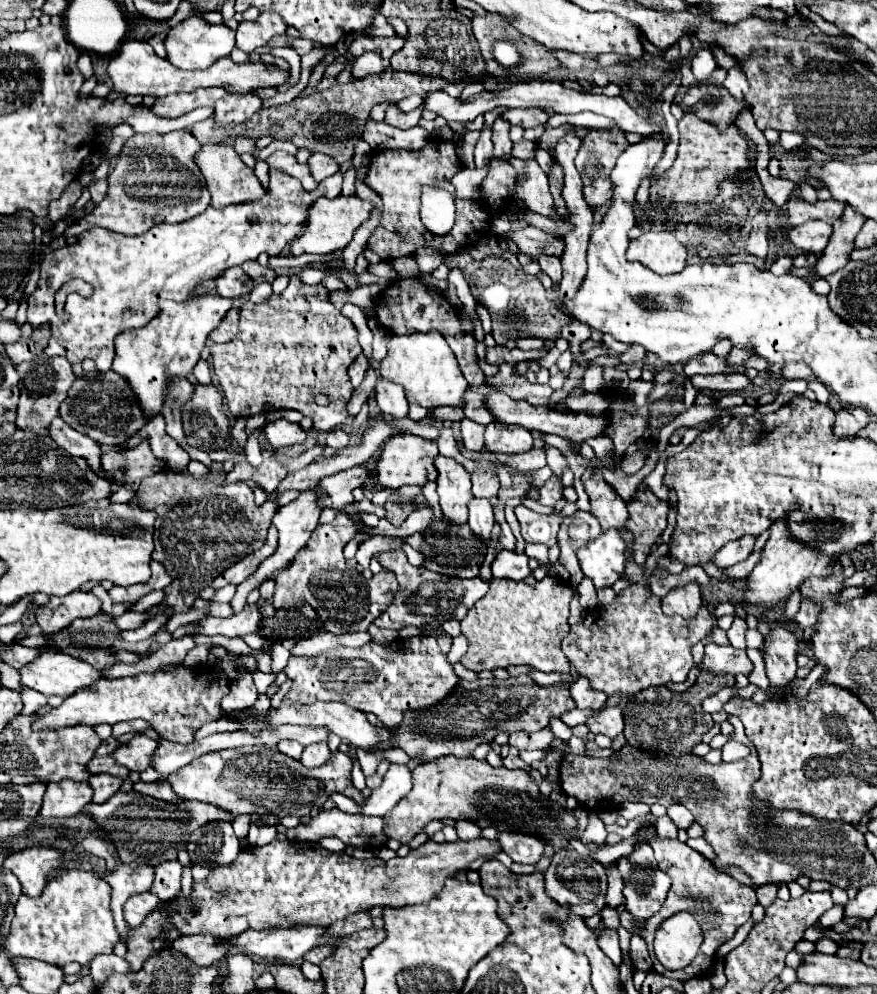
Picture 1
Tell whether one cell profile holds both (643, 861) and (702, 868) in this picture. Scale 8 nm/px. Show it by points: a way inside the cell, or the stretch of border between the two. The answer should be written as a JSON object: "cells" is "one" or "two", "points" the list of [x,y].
{"cells":"two","points":[[635,849],[639,849],[644,843],[649,844],[654,850],[654,857],[659,868],[667,876],[671,877],[671,887],[663,904]]}

